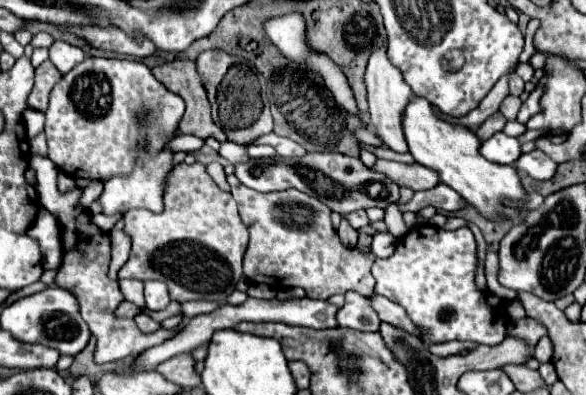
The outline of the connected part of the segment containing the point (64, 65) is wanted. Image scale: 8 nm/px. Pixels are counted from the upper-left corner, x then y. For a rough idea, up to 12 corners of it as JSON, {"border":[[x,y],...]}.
{"border":[[65,41],[49,47],[49,59],[61,73],[69,73],[85,53]]}

